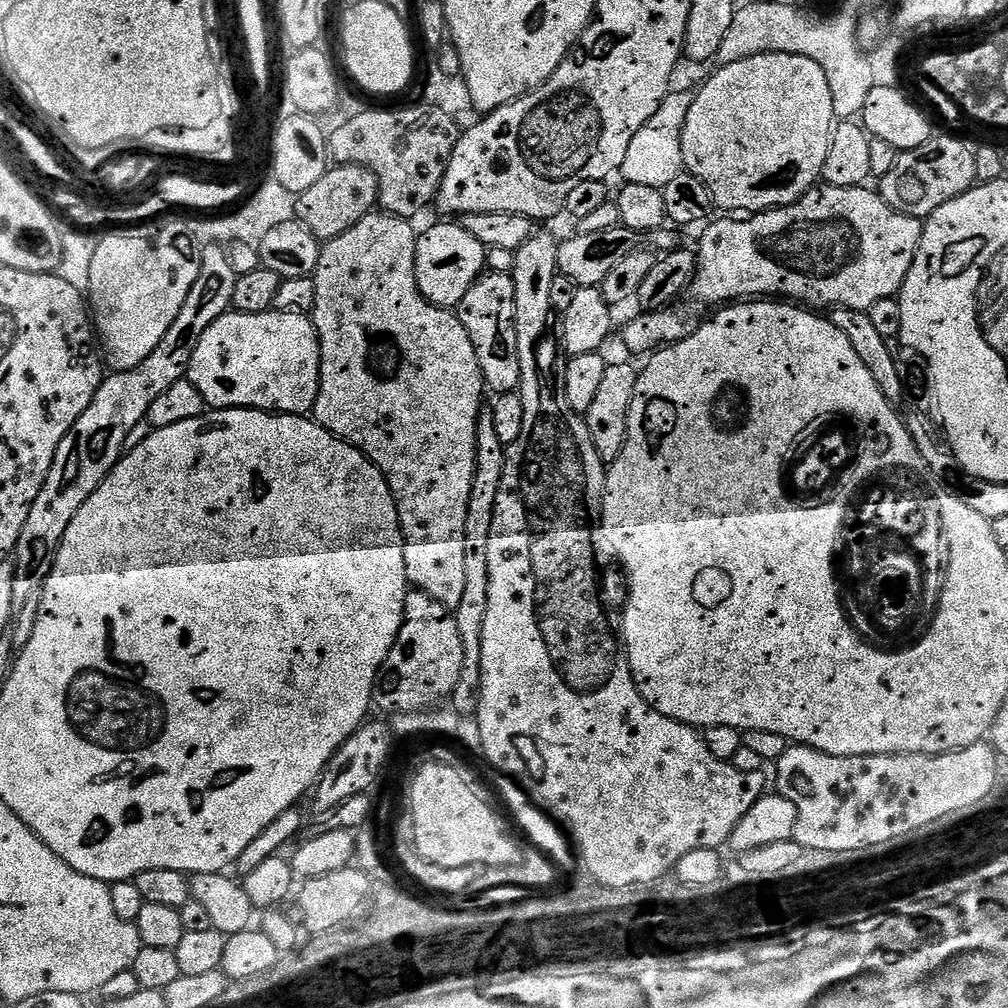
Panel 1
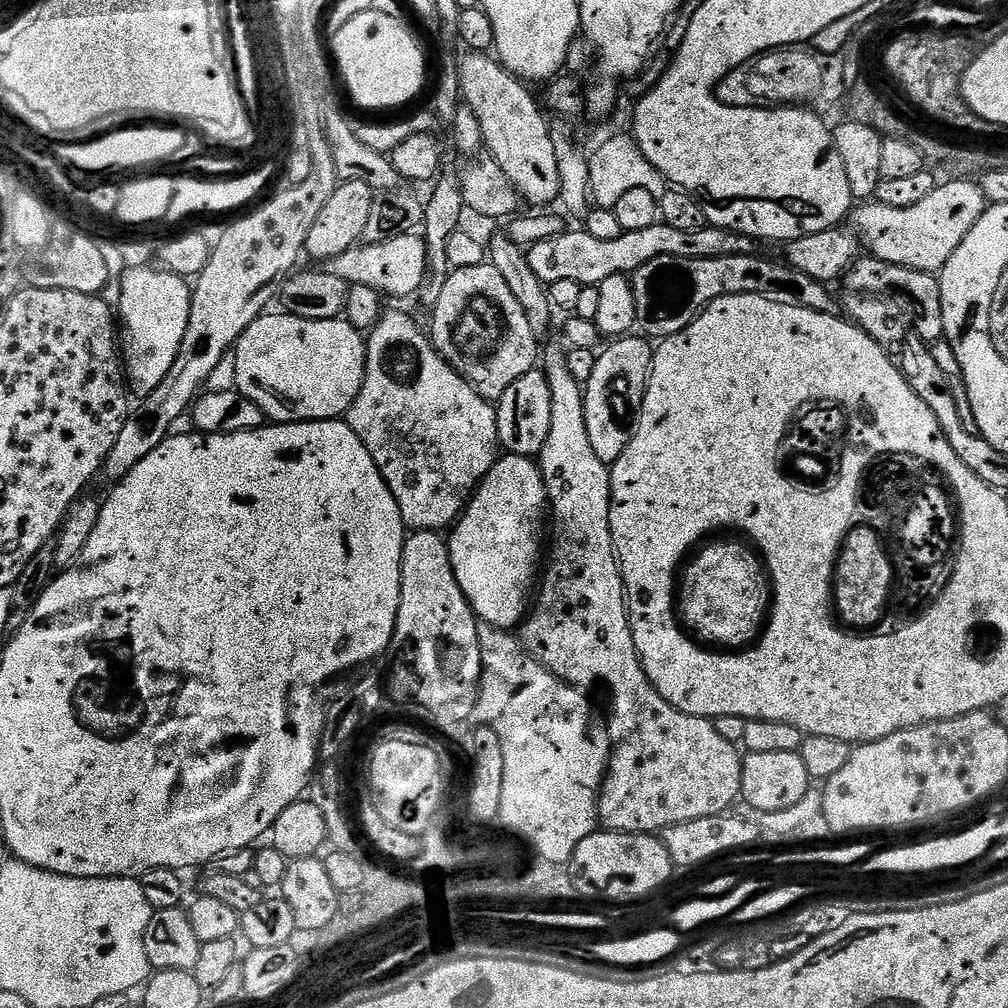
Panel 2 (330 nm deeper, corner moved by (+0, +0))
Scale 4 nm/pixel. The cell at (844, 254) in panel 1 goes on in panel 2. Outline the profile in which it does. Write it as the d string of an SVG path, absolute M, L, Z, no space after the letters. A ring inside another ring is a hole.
M954 181L949 185L937 185L929 196L922 198L922 202L906 206L906 210L875 202L861 203L854 212L854 232L861 245L882 262L938 274L946 262L950 262L950 254L962 246L962 238L974 230L974 222L978 222L985 207L986 199L979 183Z

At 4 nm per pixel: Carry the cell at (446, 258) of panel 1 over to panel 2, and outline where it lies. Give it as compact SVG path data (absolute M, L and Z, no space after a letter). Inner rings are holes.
M416 234L391 236L389 240L383 240L377 244L364 242L346 250L346 254L338 254L333 260L327 261L326 268L338 278L346 280L349 285L372 287L385 297L415 297L428 272L427 246Z

